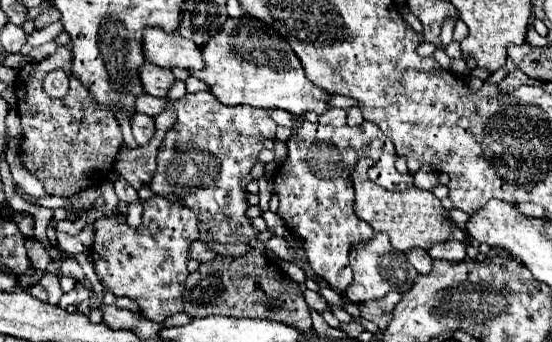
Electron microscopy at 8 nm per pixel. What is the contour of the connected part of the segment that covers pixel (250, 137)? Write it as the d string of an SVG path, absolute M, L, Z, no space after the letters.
M209 91L187 93L185 97L175 101L173 109L177 111L177 121L167 131L163 145L159 147L157 171L149 183L149 189L153 191L153 195L173 195L177 203L193 209L199 219L199 239L205 241L209 249L213 249L221 257L239 257L251 249L251 239L257 241L259 237L259 231L247 217L249 201L247 191L241 187L241 179L259 159L259 151L263 149L261 141L265 139L265 135L275 135L277 123L271 119L267 109L253 109L249 105L221 105L221 101L217 101Z

